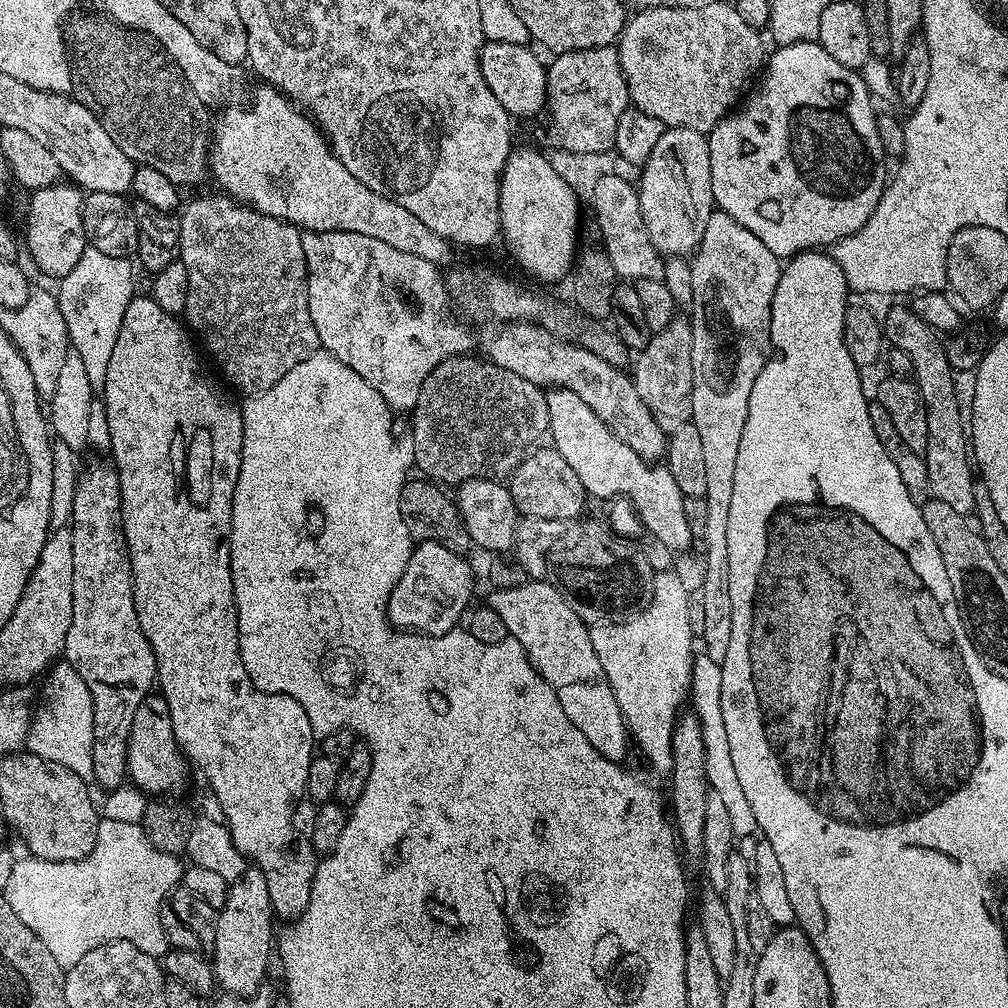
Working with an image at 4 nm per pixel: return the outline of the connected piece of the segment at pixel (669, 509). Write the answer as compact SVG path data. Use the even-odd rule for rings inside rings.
M553 388L547 393L550 422L551 447L555 448L567 464L578 474L578 482L582 482L585 493L589 497L601 496L608 500L611 496L625 496L632 503L634 511L640 515L644 528L664 548L672 552L684 552L694 541L691 524L687 521L684 507L684 495L678 490L678 482L674 482L674 474L670 474L667 466L642 459L626 442L622 442L605 426L602 418L565 388Z

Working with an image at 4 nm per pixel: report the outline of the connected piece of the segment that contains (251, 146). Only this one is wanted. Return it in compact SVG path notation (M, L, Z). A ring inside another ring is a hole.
M260 86L260 89L253 94L252 105L249 108L227 108L223 109L225 112L221 114L220 121L217 124L215 121L214 131L210 136L210 176L213 176L220 183L220 187L218 188L223 195L231 197L241 204L251 205L253 210L260 211L264 215L273 216L276 219L284 220L288 224L295 225L300 230L366 234L366 238L378 238L378 242L386 242L386 246L394 246L394 250L402 250L406 254L414 254L414 258L426 258L426 262L437 266L443 265L443 260L451 252L454 252L453 245L449 244L446 238L434 234L434 230L430 230L430 226L424 225L416 215L410 214L410 210L406 210L406 206L398 206L398 202L394 202L390 198L386 198L382 194L370 190L370 186L358 182L358 178L354 178L354 174L350 174L350 170L346 170L346 166L342 166L340 159L333 154L332 145L328 137L320 131L315 119L307 111L297 107L279 88Z

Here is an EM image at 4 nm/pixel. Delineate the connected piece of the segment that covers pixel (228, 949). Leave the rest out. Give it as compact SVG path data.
M248 866L248 869L241 874L240 880L233 879L231 881L228 897L224 903L223 908L219 909L216 917L216 937L214 938L214 950L210 954L210 963L212 966L212 973L216 976L216 983L221 989L229 996L252 996L259 990L259 988L265 987L266 980L264 975L268 972L268 963L273 963L274 960L274 932L272 936L272 920L274 921L274 913L272 910L272 903L270 902L270 890L266 886L266 878L260 873L259 867Z

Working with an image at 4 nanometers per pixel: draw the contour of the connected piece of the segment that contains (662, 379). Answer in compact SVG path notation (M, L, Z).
M687 319L671 320L661 332L653 332L648 337L645 348L639 349L640 356L630 368L638 398L646 402L650 414L664 428L665 433L672 433L678 426L692 423L692 395L694 394L694 374L690 362L692 349L692 325Z

